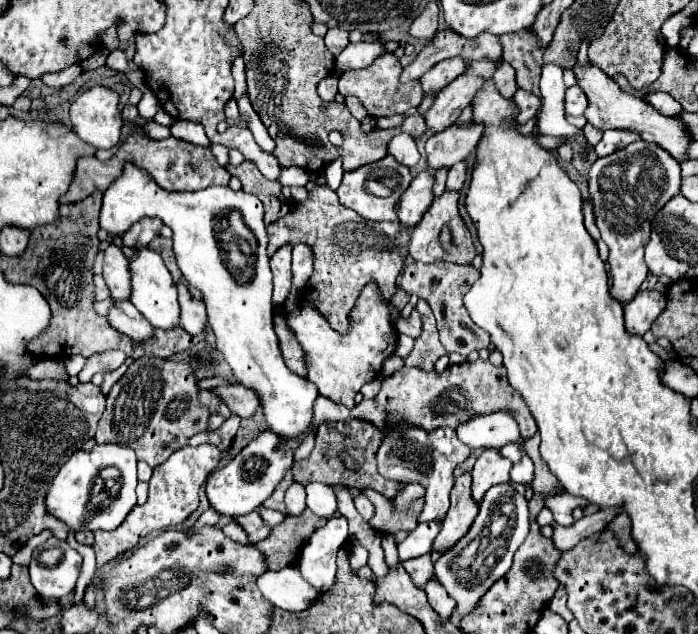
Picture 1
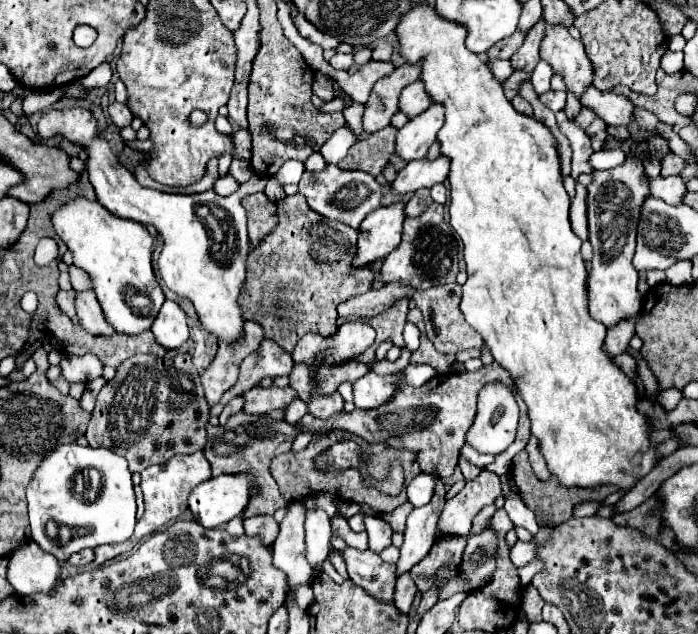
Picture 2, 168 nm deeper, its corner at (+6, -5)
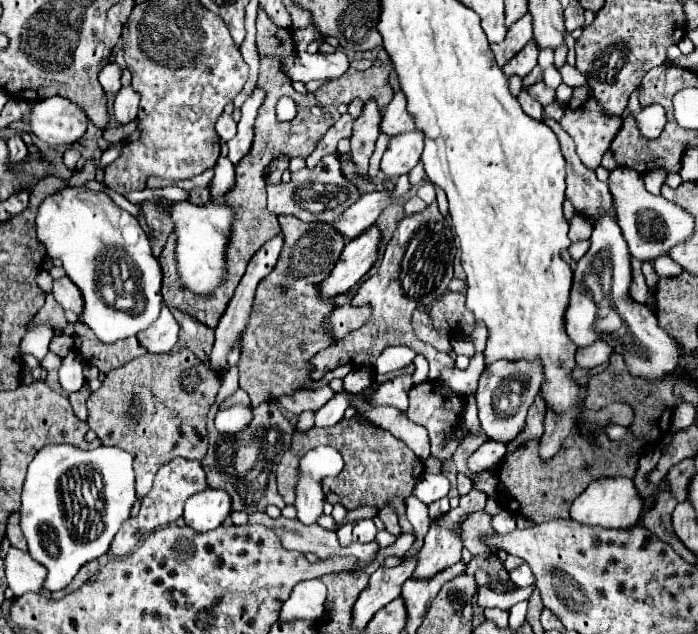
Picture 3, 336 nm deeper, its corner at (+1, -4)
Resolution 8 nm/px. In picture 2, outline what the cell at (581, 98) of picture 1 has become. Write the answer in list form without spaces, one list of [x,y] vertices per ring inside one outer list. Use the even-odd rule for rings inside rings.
[[[545,92],[545,94],[539,94],[539,100],[553,112],[559,112],[565,108],[565,92]]]

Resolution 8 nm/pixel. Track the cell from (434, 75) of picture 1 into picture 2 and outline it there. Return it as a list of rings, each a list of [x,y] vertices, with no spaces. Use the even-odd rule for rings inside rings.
[[[413,82],[413,84],[405,86],[399,94],[399,110],[409,118],[419,116],[429,106],[431,106],[429,96],[425,96],[425,90],[421,88],[421,82]]]

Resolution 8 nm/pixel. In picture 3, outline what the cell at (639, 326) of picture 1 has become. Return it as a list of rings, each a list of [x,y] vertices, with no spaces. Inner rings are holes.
[[[596,341],[596,343],[588,345],[586,349],[578,351],[576,363],[578,363],[578,367],[598,367],[598,365],[606,363],[612,353],[614,353],[612,345],[608,345],[606,341]]]

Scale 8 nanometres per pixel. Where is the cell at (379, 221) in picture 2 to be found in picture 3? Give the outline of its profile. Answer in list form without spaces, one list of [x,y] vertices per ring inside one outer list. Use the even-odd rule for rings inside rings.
[[[376,225],[366,229],[356,239],[348,241],[348,245],[344,247],[330,277],[322,281],[320,293],[326,297],[330,297],[330,295],[336,297],[340,293],[346,293],[378,261],[380,245],[382,245],[382,231]]]

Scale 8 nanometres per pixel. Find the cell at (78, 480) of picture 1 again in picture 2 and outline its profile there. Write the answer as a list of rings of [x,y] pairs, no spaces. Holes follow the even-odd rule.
[[[61,444],[43,458],[43,462],[33,472],[33,480],[27,486],[27,502],[29,502],[29,524],[31,524],[31,540],[43,550],[53,554],[59,562],[69,560],[69,556],[85,550],[97,548],[103,544],[125,542],[133,534],[135,528],[135,492],[131,482],[131,472],[127,468],[127,460],[117,456],[109,448],[91,448],[79,444]],[[85,468],[97,468],[101,474],[101,492],[93,504],[85,504],[73,496],[73,478],[77,472]],[[53,520],[57,526],[69,526],[73,530],[89,526],[89,534],[73,536],[67,544],[57,544],[47,538],[45,524]]]

